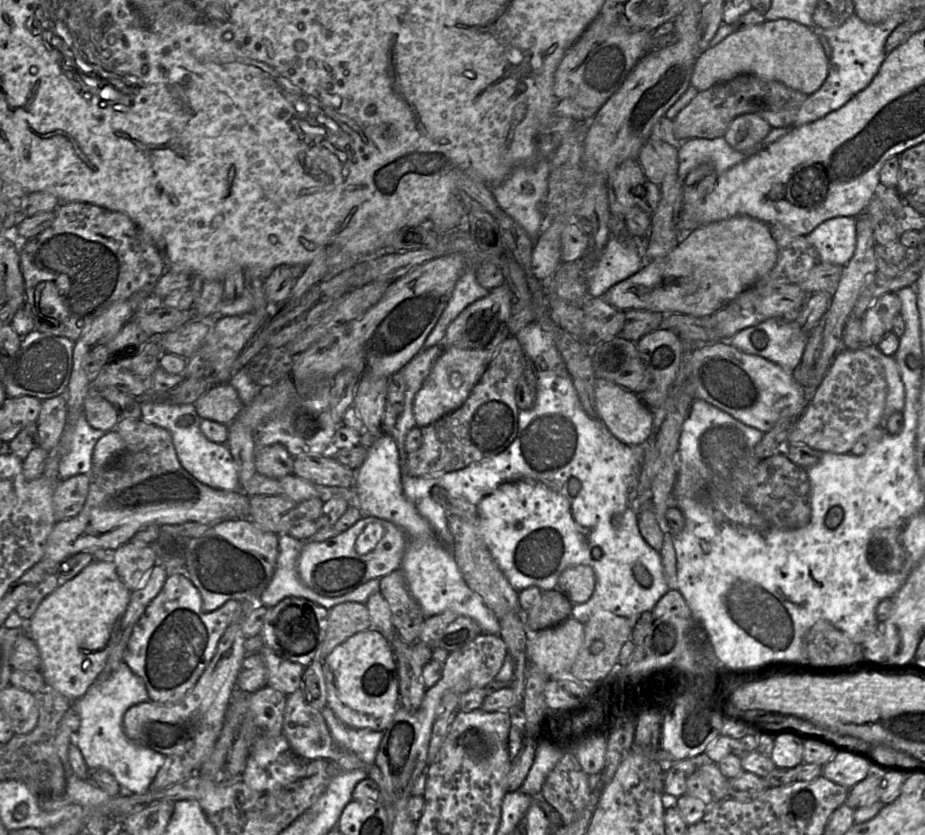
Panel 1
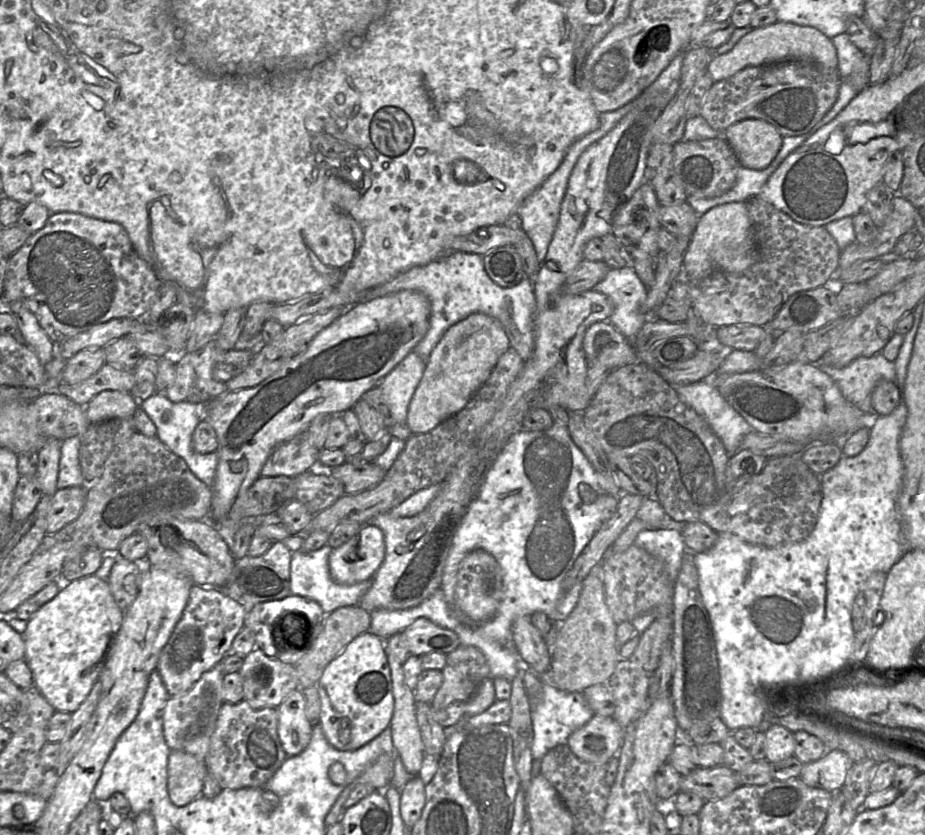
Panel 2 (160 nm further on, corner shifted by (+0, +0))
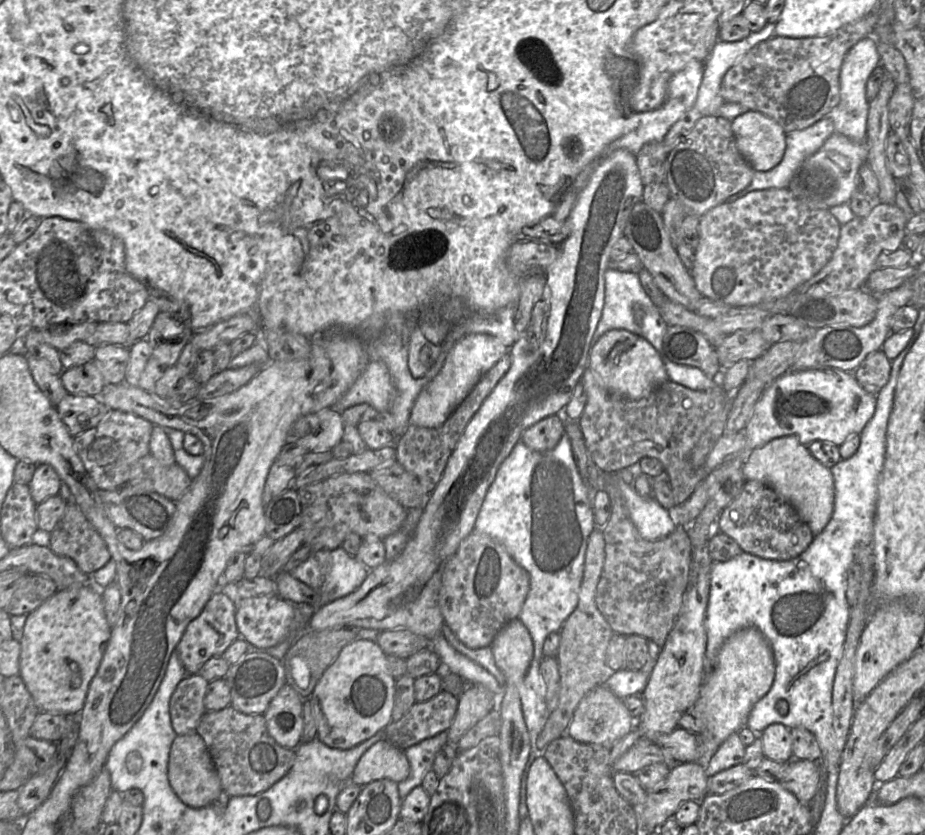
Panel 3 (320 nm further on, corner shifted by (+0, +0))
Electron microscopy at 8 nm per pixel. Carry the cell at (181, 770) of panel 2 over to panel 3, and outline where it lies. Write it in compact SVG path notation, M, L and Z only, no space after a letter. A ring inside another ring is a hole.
M196 732L177 735L172 742L168 761L168 780L180 800L192 807L209 806L221 793L221 781L203 738Z

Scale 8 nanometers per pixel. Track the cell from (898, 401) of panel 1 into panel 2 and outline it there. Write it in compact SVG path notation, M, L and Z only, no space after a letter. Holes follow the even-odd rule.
M878 352L869 357L859 357L844 367L818 363L838 385L844 397L864 413L872 413L871 395L878 382L897 380L894 361Z

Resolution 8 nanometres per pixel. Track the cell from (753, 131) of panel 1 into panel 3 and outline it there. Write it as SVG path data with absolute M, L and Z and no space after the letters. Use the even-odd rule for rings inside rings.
M747 111L731 121L737 147L755 171L768 171L783 158L786 132L772 118Z

